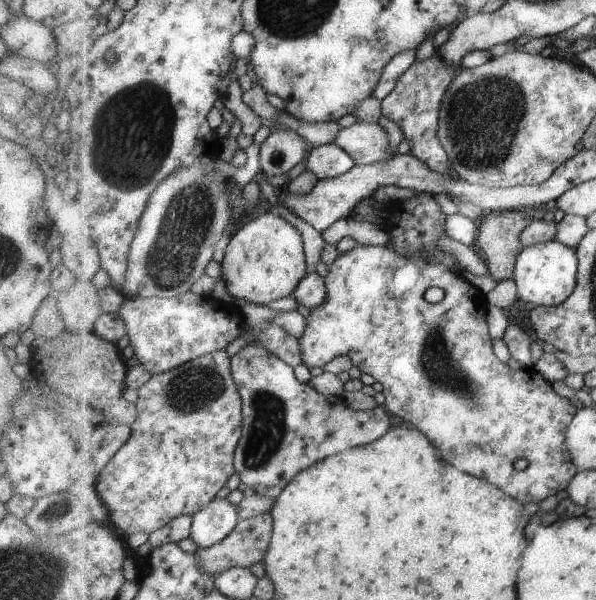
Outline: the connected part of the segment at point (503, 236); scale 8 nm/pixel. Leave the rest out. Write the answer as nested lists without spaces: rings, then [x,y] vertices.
[[[493,209],[482,218],[478,226],[477,245],[485,254],[488,273],[495,278],[497,283],[505,279],[514,279],[516,259],[525,248],[522,244],[522,233],[533,222],[534,219],[529,214],[525,214],[523,209]]]

